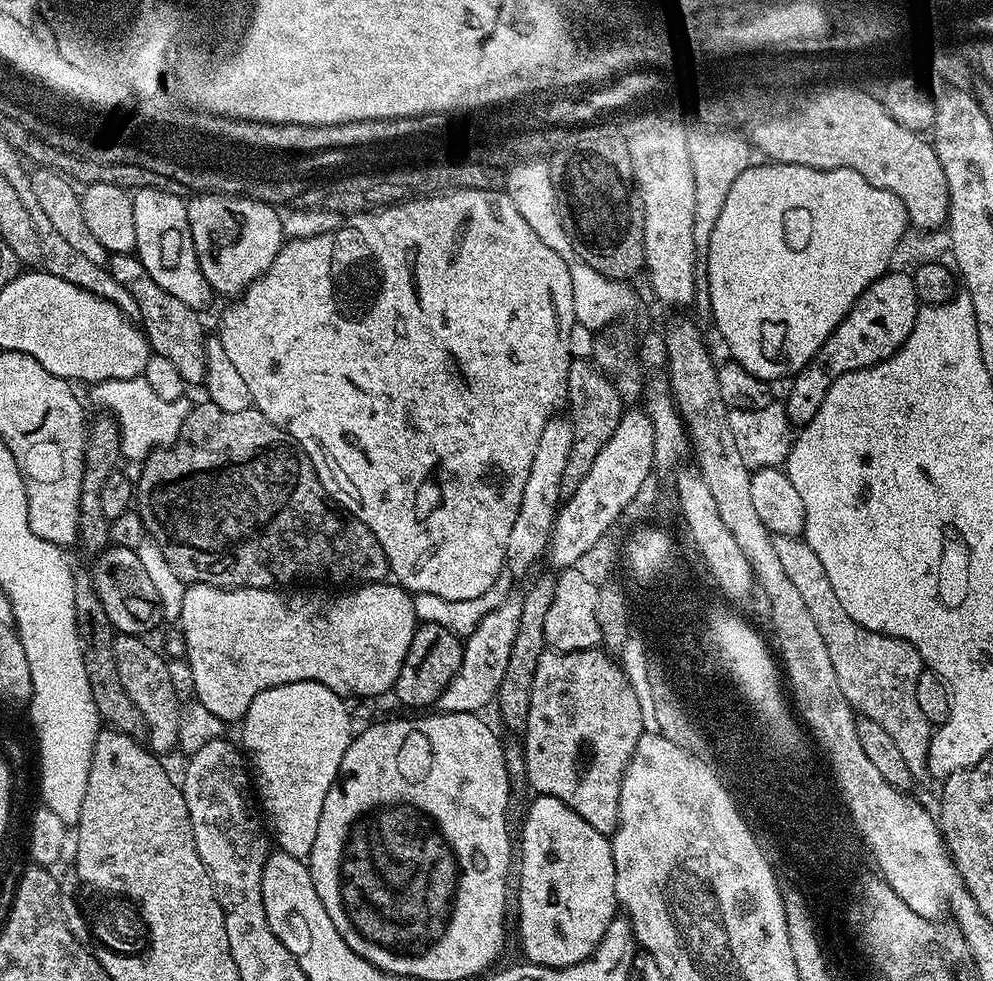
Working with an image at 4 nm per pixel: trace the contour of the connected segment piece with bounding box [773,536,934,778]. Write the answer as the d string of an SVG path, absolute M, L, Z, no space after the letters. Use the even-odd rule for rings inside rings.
M777 536L773 544L778 562L782 562L782 570L786 570L788 575L794 574L795 589L806 590L806 602L810 600L810 618L814 618L814 626L818 626L822 642L826 642L826 651L830 654L830 662L834 662L834 674L838 674L842 694L846 694L860 716L868 716L878 722L878 726L894 738L913 778L927 777L928 751L934 728L926 722L914 694L914 686L926 668L918 650L914 650L910 642L871 632L854 622L854 618L842 610L834 590L830 590L830 578L826 578L824 563L803 538Z

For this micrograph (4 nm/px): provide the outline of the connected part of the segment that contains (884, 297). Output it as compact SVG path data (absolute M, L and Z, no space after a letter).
M889 270L880 276L858 299L854 306L844 315L844 320L822 342L816 351L816 357L800 372L791 377L792 389L788 392L788 400L783 401L788 421L793 426L803 426L818 414L818 406L826 394L826 390L842 374L873 368L878 362L890 358L910 338L910 330L914 330L916 313L922 305L916 299L914 282L906 271Z

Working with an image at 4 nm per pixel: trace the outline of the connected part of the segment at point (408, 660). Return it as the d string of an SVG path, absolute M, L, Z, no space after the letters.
M420 624L416 629L414 638L410 642L410 650L404 659L404 665L400 671L400 676L396 679L396 687L394 696L397 696L402 703L408 708L422 708L418 710L428 710L428 708L439 701L443 690L453 678L458 675L463 662L464 645L461 637L455 636L450 630L446 630L442 626L434 626L433 624Z

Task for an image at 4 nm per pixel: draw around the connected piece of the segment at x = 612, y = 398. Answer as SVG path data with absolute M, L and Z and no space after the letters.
M573 359L568 375L567 407L572 407L570 421L573 428L573 445L570 446L569 458L566 461L566 470L562 474L561 486L565 493L571 494L590 474L590 466L594 466L594 460L610 442L614 430L618 430L618 422L624 416L626 406L620 400L618 390L606 378L606 374L592 363L591 359Z

